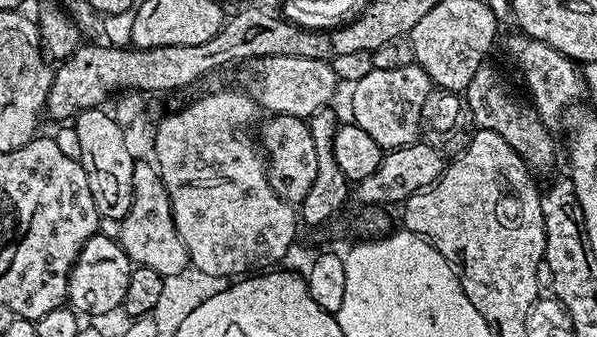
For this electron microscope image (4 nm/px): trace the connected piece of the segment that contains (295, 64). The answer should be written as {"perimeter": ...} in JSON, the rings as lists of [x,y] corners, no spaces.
{"perimeter":[[[264,56],[253,59],[250,66],[249,93],[263,111],[309,120],[318,110],[331,105],[340,81],[330,62],[304,60],[304,56]]]}

